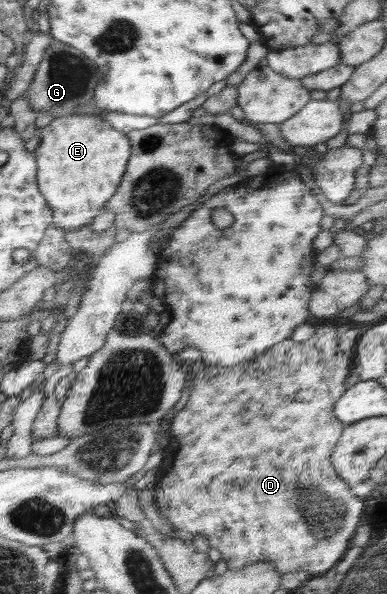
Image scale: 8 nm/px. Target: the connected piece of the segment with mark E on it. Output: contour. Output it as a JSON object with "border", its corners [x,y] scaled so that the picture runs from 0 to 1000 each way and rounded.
{"border":[[[194,190],[142,197],[127,210],[98,219],[96,224],[106,234],[88,254],[96,276],[93,311],[134,352],[134,379],[168,386],[171,391],[233,379],[240,369],[269,354],[279,335],[300,325],[323,295],[339,261],[339,241],[331,241],[328,224],[295,217],[256,194]]]}

